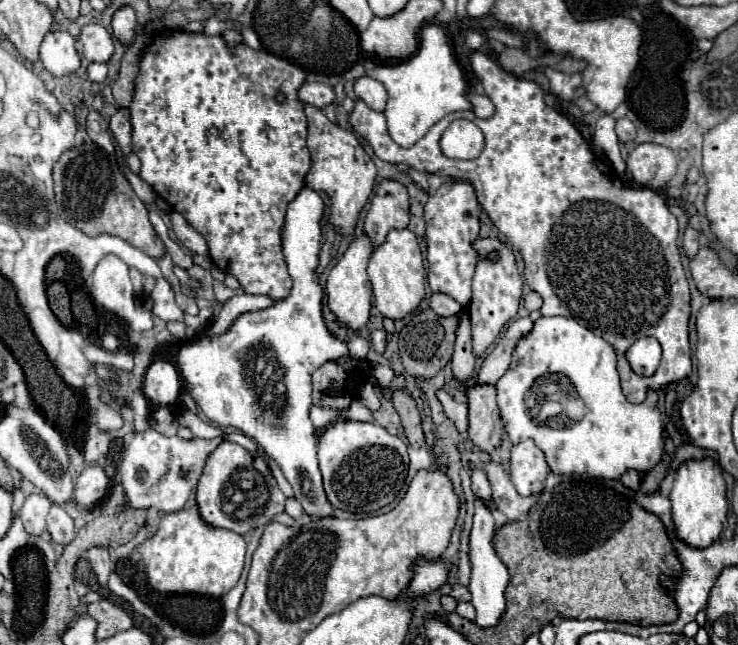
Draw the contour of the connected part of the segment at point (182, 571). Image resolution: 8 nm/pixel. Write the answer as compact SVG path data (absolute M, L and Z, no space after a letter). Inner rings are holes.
M198 505L162 517L158 533L144 541L138 549L146 565L150 585L162 593L202 593L222 597L236 587L244 569L246 541L242 535L208 525L198 511Z

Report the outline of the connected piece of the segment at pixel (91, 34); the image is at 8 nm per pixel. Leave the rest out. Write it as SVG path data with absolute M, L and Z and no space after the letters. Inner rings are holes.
M84 25L78 37L80 45L82 45L82 55L88 61L100 61L106 63L110 59L110 55L114 53L114 39L110 35L108 29L104 29L102 25Z

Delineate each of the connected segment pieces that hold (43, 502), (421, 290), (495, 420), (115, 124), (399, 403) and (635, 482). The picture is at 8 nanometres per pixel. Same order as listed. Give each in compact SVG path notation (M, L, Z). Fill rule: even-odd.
M34 493L34 495L26 497L26 501L20 509L20 517L22 517L28 533L40 535L44 531L46 515L48 515L50 507L52 507L52 501L48 497L44 497L42 493Z
M392 229L386 241L374 249L368 263L368 277L372 281L374 303L382 317L404 319L425 297L426 275L422 251L416 235L410 229Z
M466 385L464 393L468 397L470 411L470 429L468 437L476 443L484 453L492 453L502 443L502 417L496 403L496 387L494 385Z
M118 109L116 117L110 119L110 131L122 149L124 155L132 153L132 127L130 127L130 113L128 109Z
M394 389L392 391L392 405L398 411L400 419L402 419L402 427L404 433L408 437L408 443L414 449L424 447L424 433L422 433L422 423L420 423L420 411L416 407L416 401L412 399L412 395L404 389Z
M628 469L628 471L620 477L620 481L622 481L626 487L630 487L632 491L638 491L638 487L640 487L640 473L634 471L634 469Z

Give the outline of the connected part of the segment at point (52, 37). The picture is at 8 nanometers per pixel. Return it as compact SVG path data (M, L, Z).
M50 31L40 45L40 61L56 77L74 73L80 67L76 39L66 31Z

